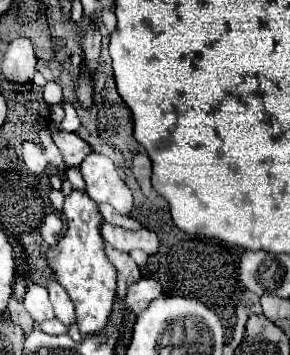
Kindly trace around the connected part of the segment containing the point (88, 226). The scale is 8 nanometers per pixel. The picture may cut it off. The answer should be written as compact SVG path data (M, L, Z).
M73 190L69 196L65 196L63 214L67 216L67 234L45 252L45 260L55 272L57 282L67 290L69 298L75 304L77 328L83 336L91 336L105 328L105 324L109 322L116 294L117 273L103 252L105 244L99 234L101 214L97 204L85 192Z

